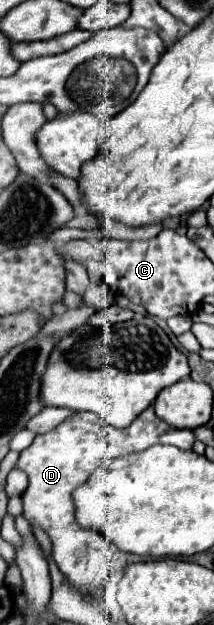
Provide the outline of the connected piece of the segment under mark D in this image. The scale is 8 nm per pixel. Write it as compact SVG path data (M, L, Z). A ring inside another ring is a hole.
M148 407L144 413L140 413L126 429L116 429L94 413L74 413L50 433L36 435L34 443L20 453L16 467L22 469L30 479L30 485L22 495L24 517L38 523L48 533L60 573L82 597L92 595L108 577L114 547L100 533L82 529L76 523L72 491L82 485L104 461L140 453L158 443L192 449L194 435L190 429L176 429L164 423L160 417L156 417L154 407Z

